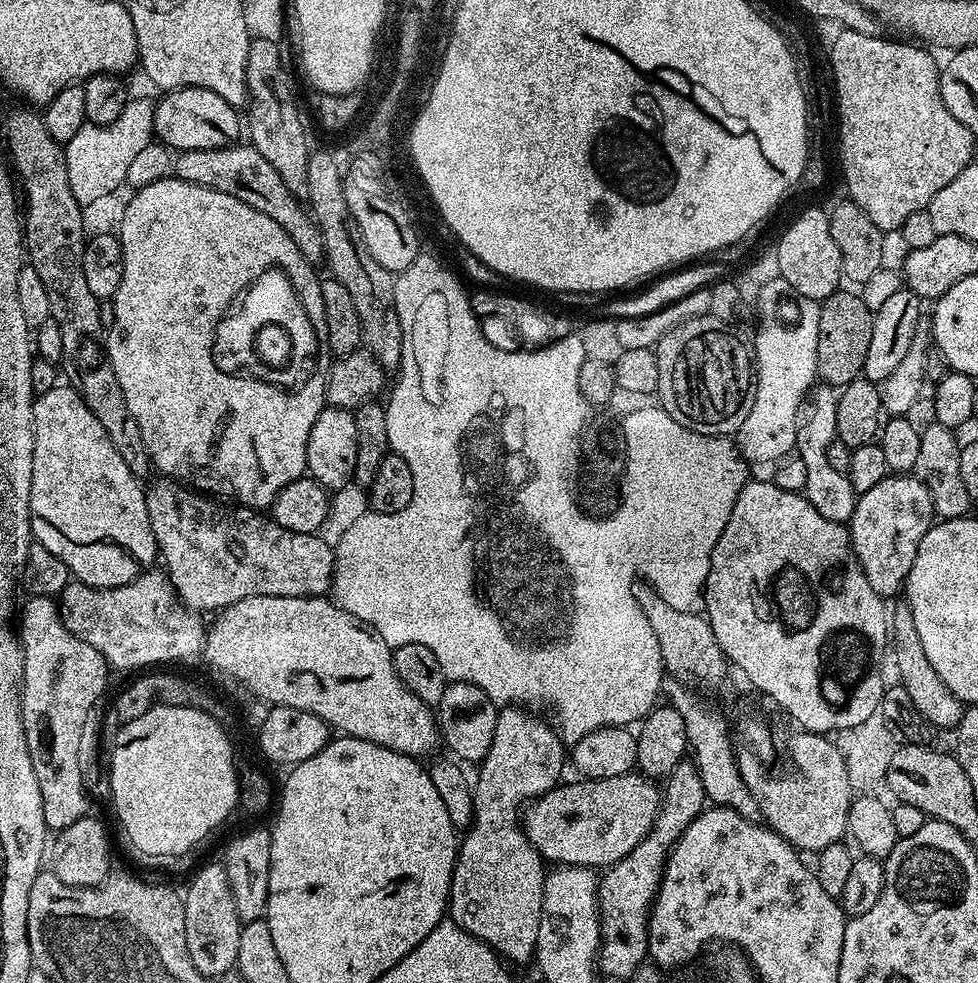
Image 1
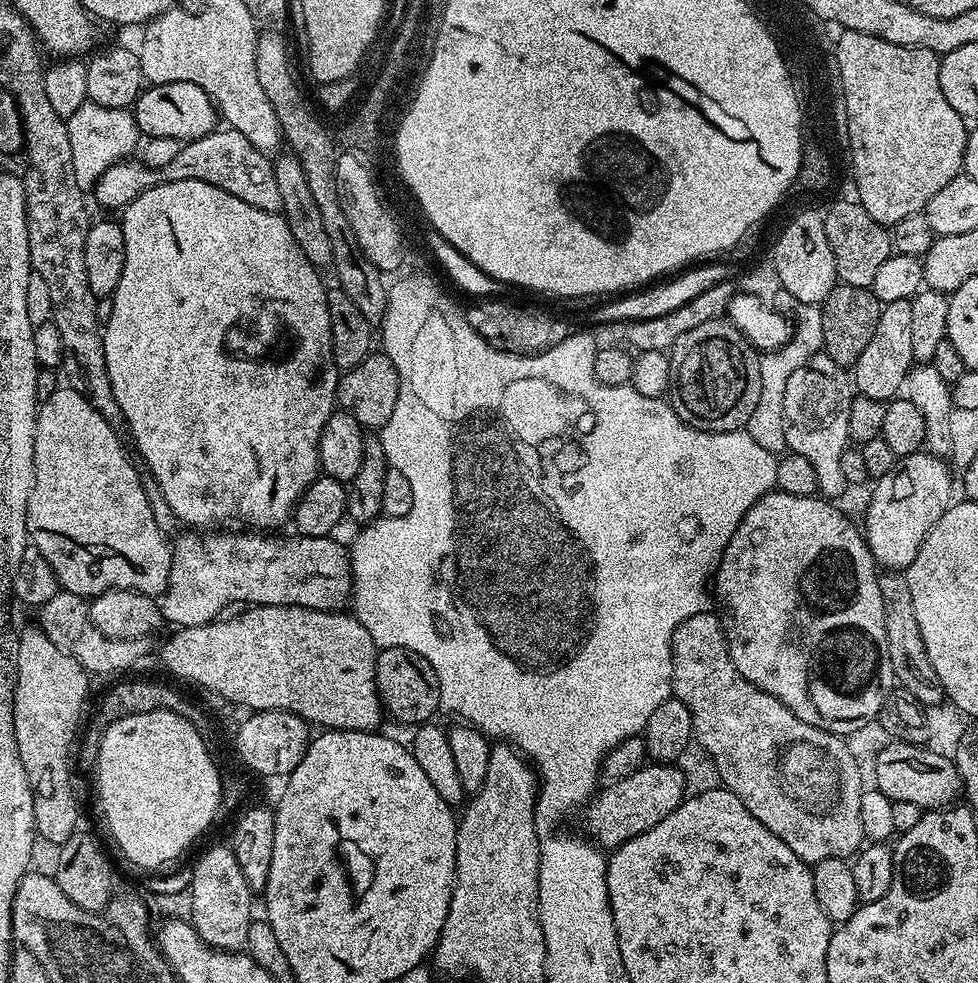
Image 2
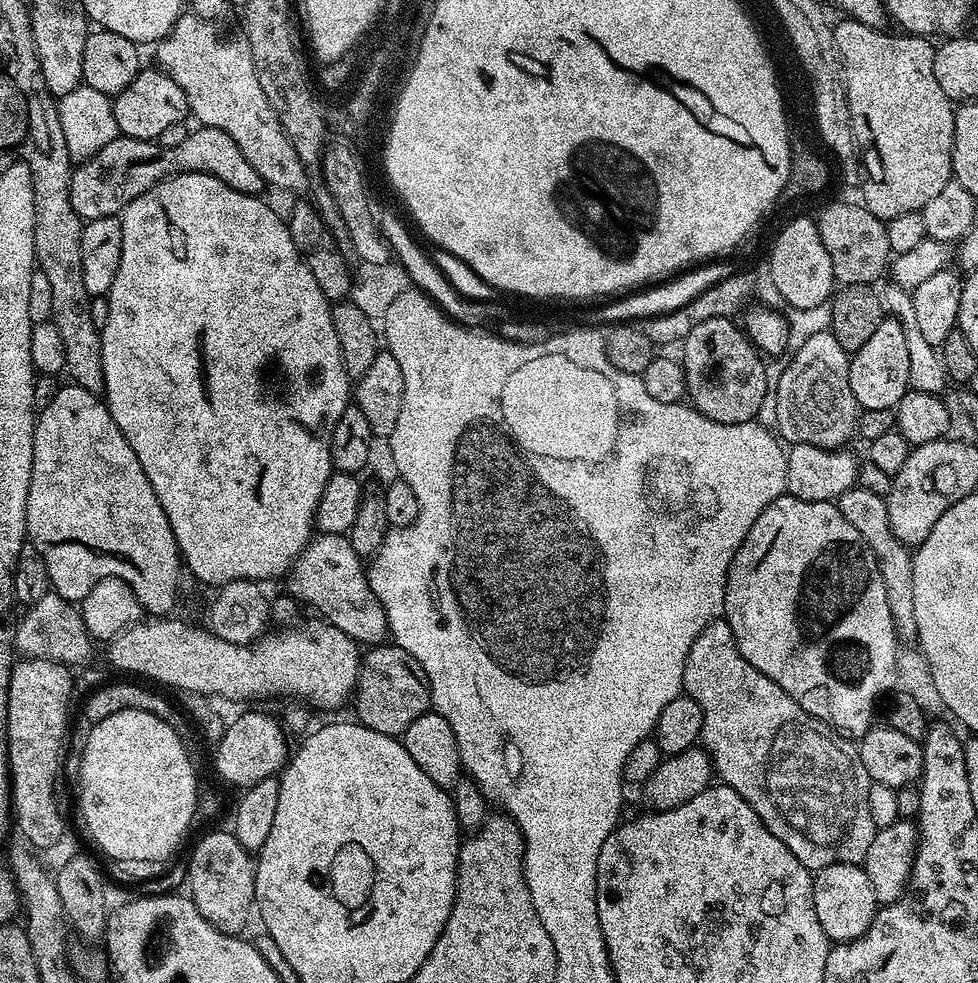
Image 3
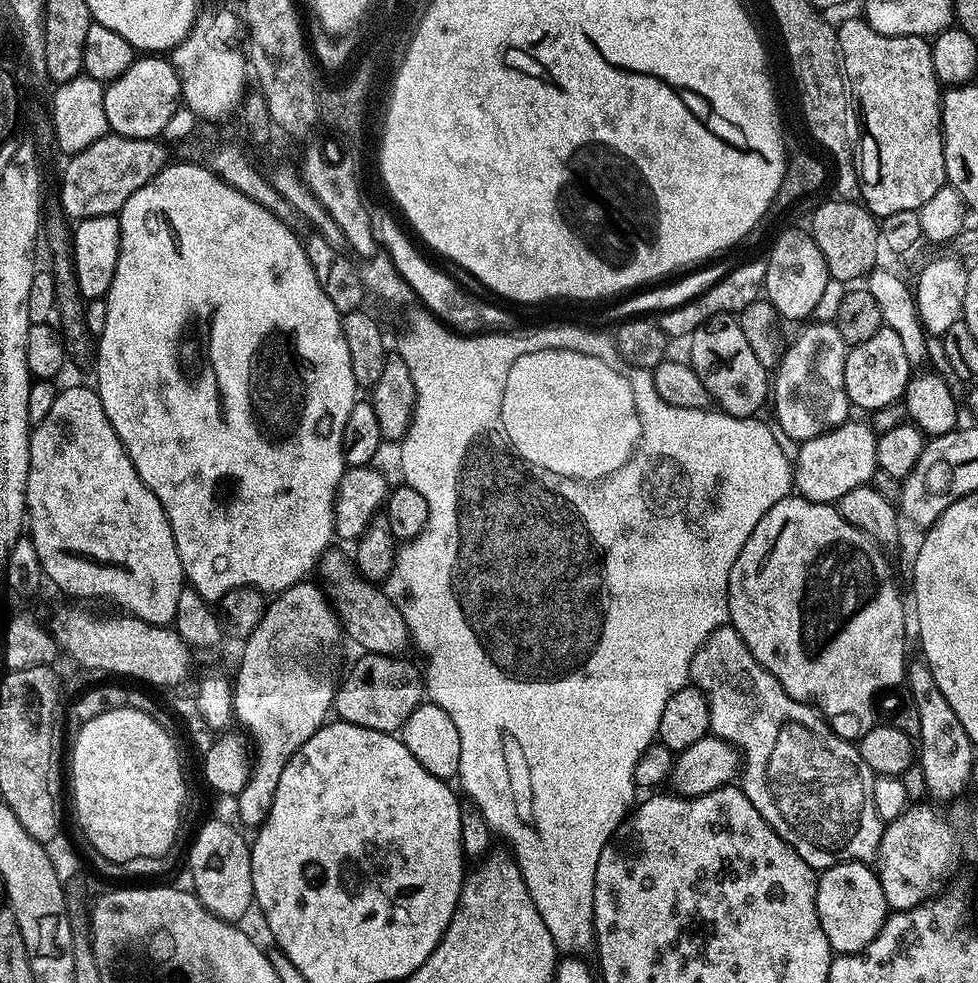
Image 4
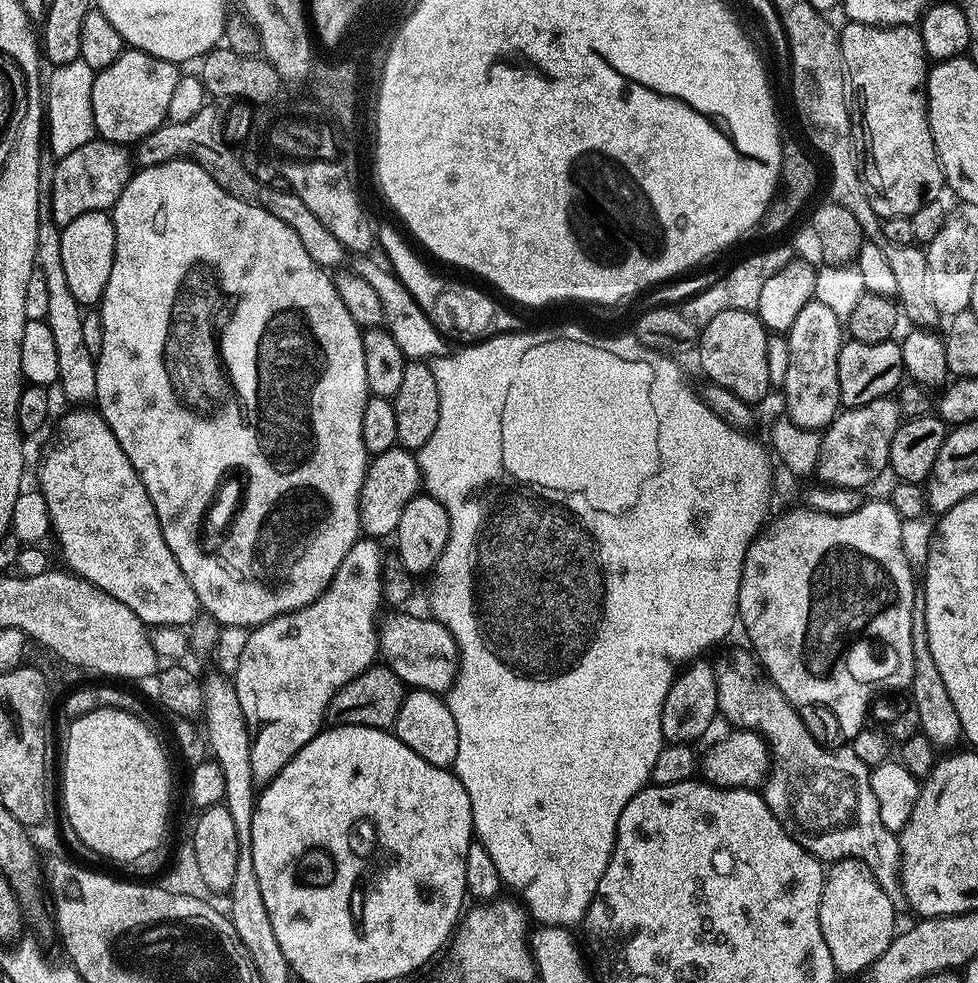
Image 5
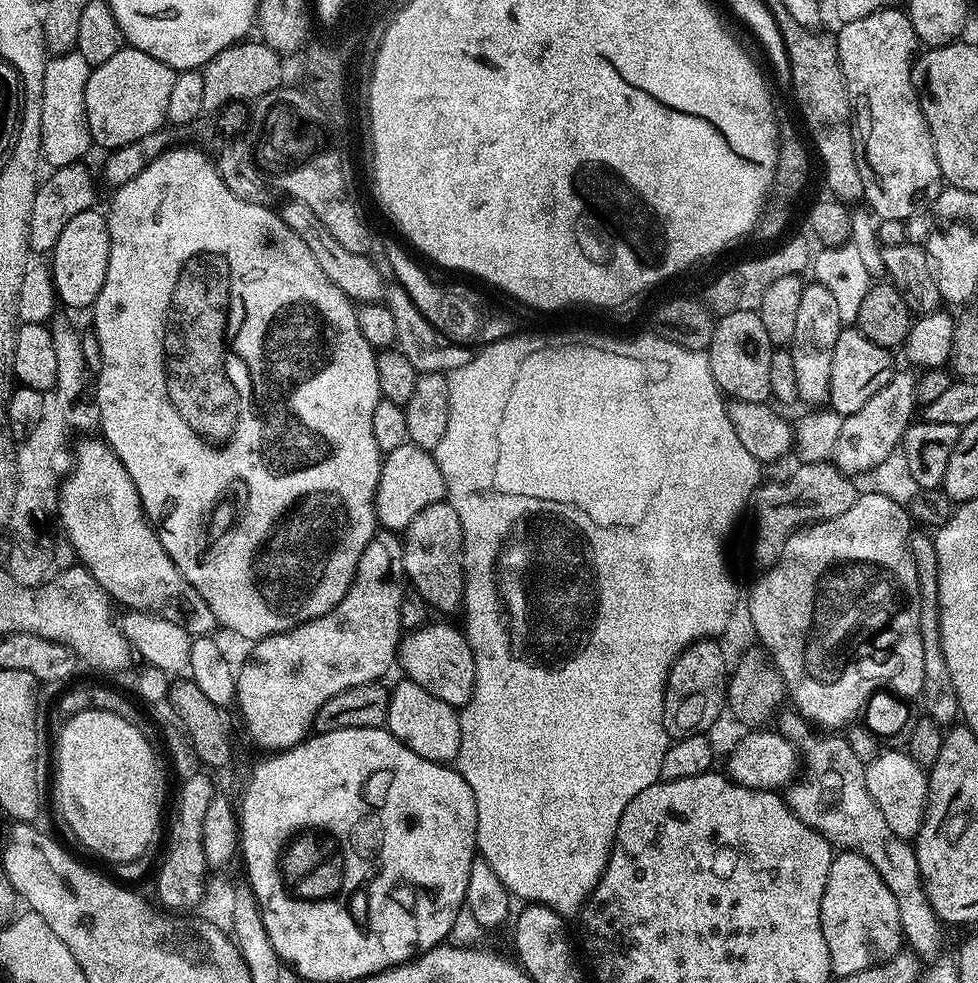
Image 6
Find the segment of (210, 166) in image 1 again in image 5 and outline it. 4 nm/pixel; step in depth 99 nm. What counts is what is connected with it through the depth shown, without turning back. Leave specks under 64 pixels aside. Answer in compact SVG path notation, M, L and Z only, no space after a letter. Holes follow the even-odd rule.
M94 139L86 146L78 146L74 154L66 154L56 161L53 186L53 220L59 226L74 222L82 214L111 210L134 171L129 149L109 140Z

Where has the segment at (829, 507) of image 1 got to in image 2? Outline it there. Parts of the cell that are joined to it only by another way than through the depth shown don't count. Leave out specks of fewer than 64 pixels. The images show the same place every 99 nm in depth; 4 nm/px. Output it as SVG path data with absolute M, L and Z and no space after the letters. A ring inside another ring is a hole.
M823 354L812 356L786 382L784 433L788 452L798 454L814 466L816 486L824 498L836 498L849 487L842 474L842 454L850 447L848 423L854 399L854 380L845 365Z

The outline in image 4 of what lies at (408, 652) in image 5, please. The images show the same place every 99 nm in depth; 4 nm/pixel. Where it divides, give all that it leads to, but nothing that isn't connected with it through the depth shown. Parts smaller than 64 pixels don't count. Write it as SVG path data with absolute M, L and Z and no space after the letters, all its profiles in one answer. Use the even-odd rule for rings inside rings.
M329 550L322 557L322 572L332 583L331 591L348 637L364 652L377 652L387 656L400 656L410 648L410 637L406 618L402 618L400 605L391 596L384 593L383 587L377 586L365 580L357 571L355 563L351 559L344 560L344 556L335 550Z

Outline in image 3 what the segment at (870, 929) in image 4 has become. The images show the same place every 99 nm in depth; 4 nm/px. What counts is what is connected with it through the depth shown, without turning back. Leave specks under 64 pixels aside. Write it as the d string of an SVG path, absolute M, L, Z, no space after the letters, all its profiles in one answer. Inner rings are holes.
M831 864L815 869L812 877L812 897L814 911L818 913L818 923L822 925L822 930L826 930L829 941L832 942L853 940L866 934L878 911L874 886L870 886L866 870L858 864Z

